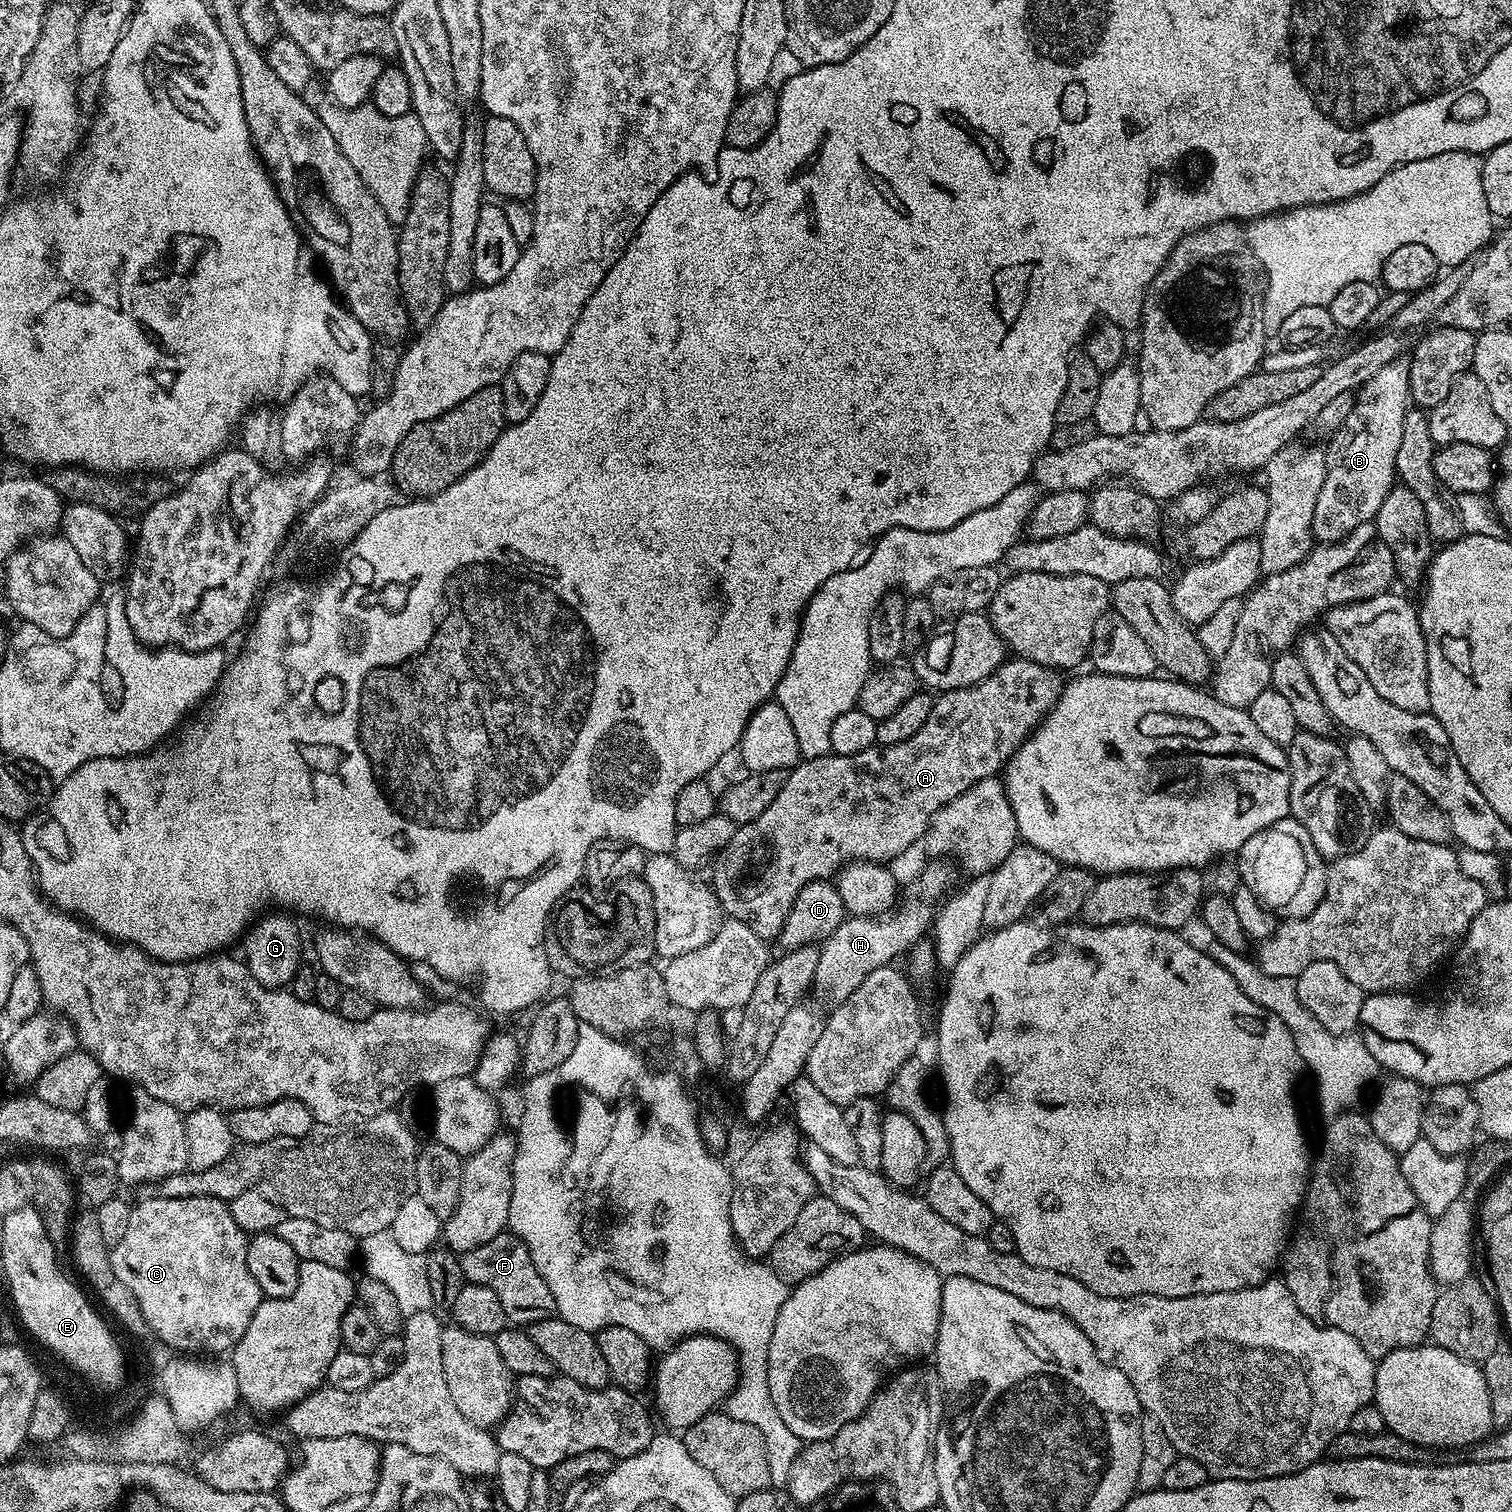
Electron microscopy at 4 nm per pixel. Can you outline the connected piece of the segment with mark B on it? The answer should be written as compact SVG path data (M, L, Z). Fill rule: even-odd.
M1407 355L1399 356L1394 362L1382 366L1370 382L1366 382L1355 393L1354 410L1342 422L1340 427L1331 433L1332 441L1326 444L1326 482L1322 482L1322 490L1318 494L1318 506L1314 506L1313 537L1319 543L1333 544L1344 540L1358 526L1375 521L1378 510L1397 483L1396 463L1398 462L1398 446L1402 442L1402 422L1406 422L1406 414L1410 407L1410 366L1411 359Z

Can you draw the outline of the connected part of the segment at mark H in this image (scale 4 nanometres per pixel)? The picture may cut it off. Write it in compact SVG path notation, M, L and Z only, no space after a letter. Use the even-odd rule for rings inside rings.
M936 858L928 863L932 864L926 865L905 888L903 885L891 912L884 912L881 916L849 915L842 926L838 926L838 930L834 930L834 934L830 934L819 945L814 992L822 999L829 1000L829 1005L843 1004L850 994L854 994L854 990L858 990L858 986L862 986L862 982L866 982L870 974L874 974L874 970L889 967L895 961L892 960L895 956L903 957L931 929L940 905L953 891L952 883L958 874L943 859Z

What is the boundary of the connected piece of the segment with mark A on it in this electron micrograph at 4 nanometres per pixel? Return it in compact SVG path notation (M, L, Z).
M1008 658L998 666L998 670L994 670L994 674L990 674L982 682L971 684L965 688L955 688L949 692L940 692L934 699L934 710L930 710L930 718L926 718L926 726L922 726L922 730L918 730L918 734L906 738L906 742L873 746L862 750L862 754L854 754L853 756L829 754L813 760L801 759L788 772L782 790L778 790L778 798L774 798L774 802L770 802L770 806L766 806L766 810L762 810L762 814L758 814L758 818L754 818L754 822L739 825L734 838L730 838L730 842L720 852L719 858L716 859L716 869L712 871L710 887L720 899L721 909L731 919L750 926L750 930L754 930L754 934L758 934L758 938L762 938L765 942L772 942L782 930L786 916L790 914L790 908L794 906L794 900L798 898L802 886L806 886L815 880L831 881L845 864L853 864L855 860L892 862L888 860L902 855L911 844L919 845L924 839L924 833L927 832L934 814L938 814L938 810L942 806L946 806L946 802L954 802L954 798L958 798L958 794L966 794L966 790L970 790L970 786L982 782L982 778L997 775L1002 766L1007 765L1010 757L1024 745L1025 740L1032 735L1032 732L1048 715L1048 711L1055 706L1062 687L1060 676L1061 673L1057 669L1047 668L1033 660Z

